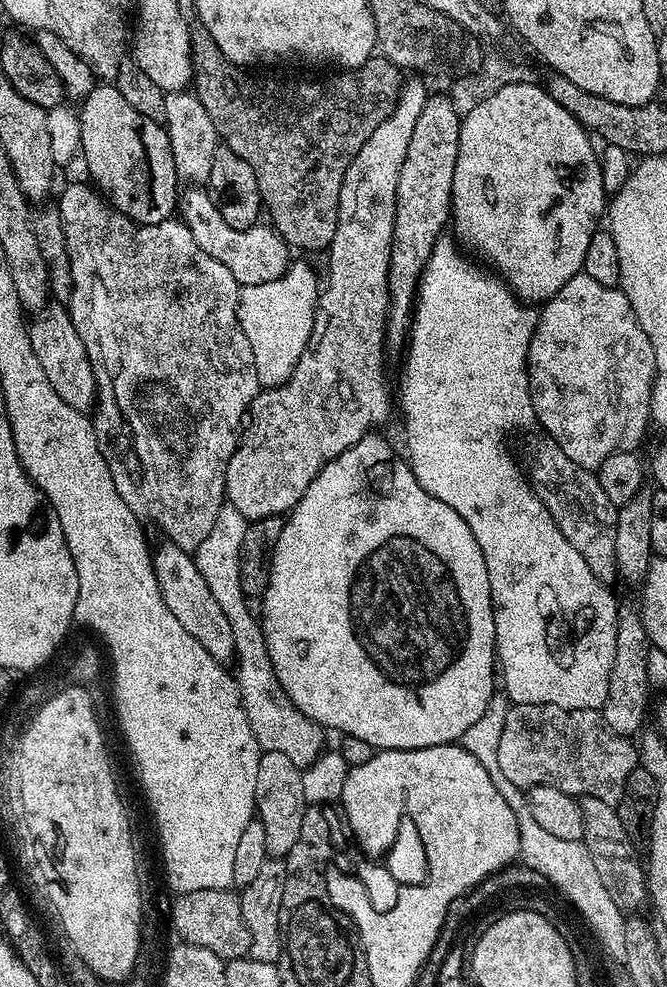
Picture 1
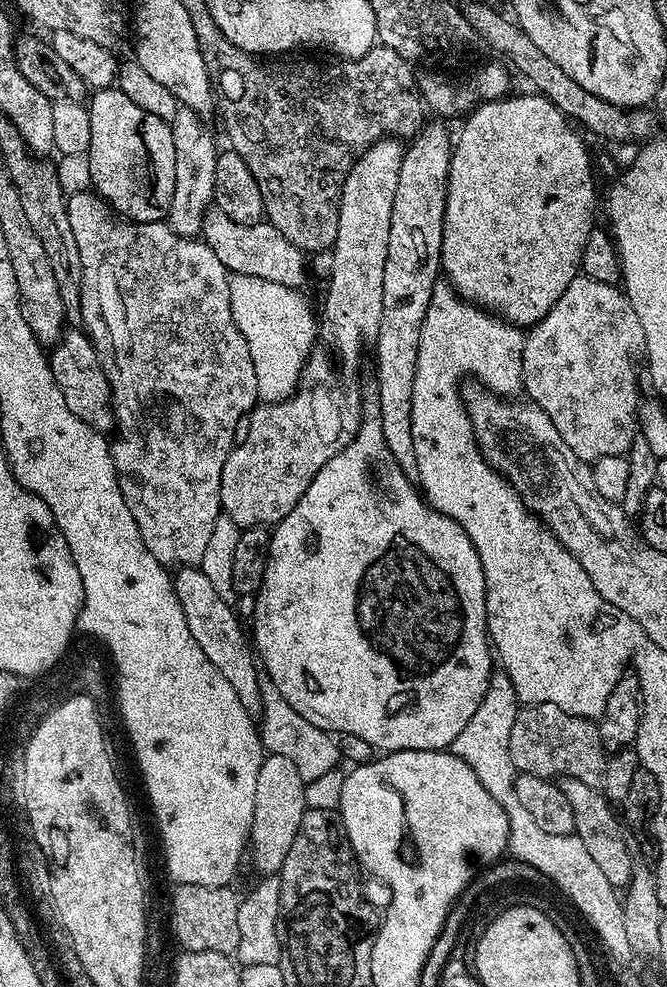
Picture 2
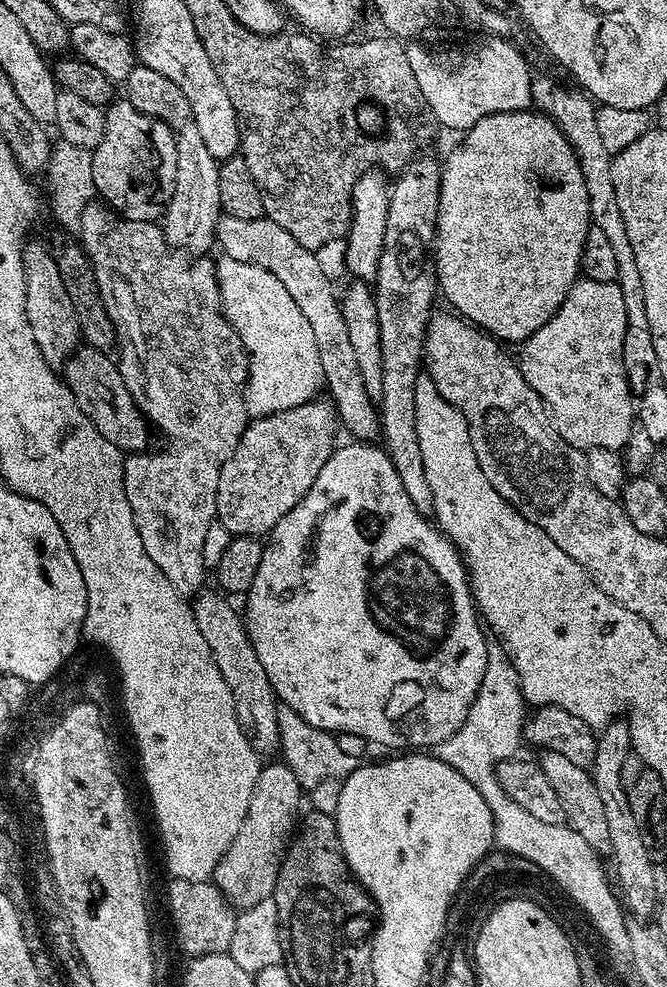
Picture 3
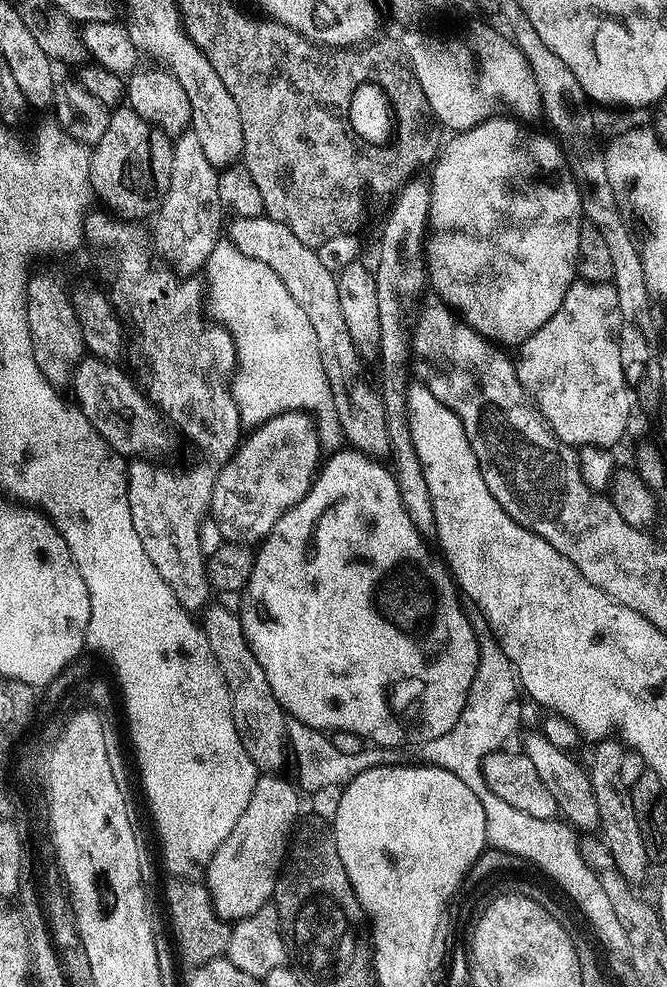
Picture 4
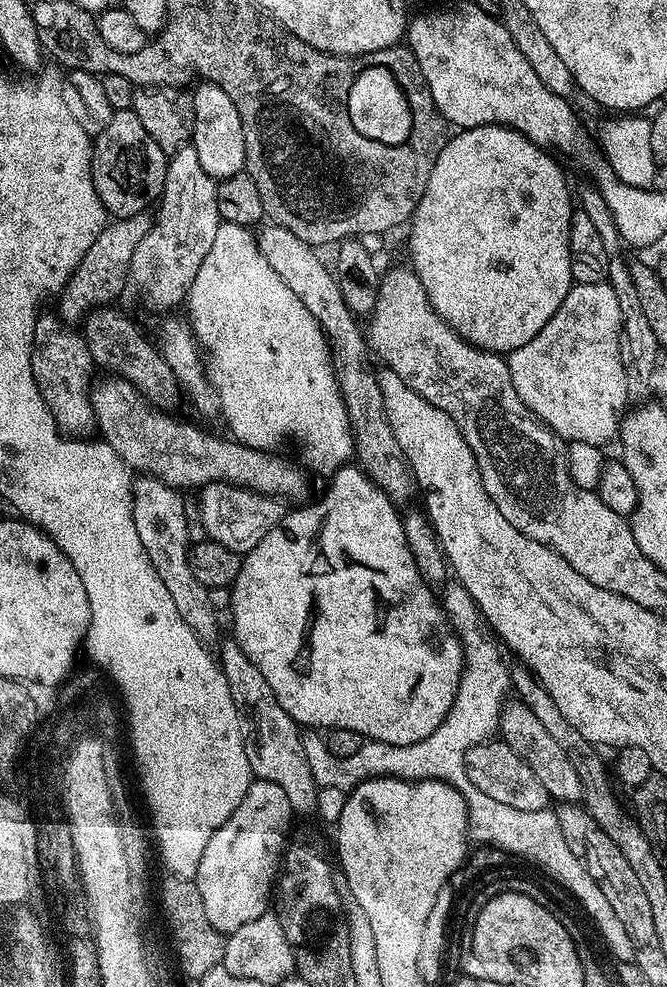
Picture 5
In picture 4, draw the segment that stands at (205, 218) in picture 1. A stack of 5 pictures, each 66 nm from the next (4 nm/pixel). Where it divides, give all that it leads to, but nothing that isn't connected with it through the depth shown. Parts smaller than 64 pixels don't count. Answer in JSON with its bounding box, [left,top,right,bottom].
[230,215,392,458]

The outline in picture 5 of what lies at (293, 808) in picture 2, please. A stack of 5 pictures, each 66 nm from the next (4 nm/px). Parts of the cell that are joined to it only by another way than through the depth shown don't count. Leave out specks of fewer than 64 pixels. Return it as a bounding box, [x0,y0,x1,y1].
[195,779,294,934]

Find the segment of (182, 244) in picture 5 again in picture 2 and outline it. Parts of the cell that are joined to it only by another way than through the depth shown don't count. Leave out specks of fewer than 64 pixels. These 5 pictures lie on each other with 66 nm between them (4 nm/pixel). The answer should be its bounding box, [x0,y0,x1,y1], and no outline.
[166,107,218,236]

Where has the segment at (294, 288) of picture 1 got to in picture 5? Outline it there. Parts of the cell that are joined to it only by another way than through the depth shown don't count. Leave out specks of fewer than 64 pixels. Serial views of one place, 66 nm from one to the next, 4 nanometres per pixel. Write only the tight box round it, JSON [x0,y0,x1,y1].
[186,223,354,474]

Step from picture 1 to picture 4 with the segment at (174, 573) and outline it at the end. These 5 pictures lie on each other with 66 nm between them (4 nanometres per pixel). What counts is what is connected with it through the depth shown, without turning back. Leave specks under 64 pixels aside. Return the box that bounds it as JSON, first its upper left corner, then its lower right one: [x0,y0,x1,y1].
[202,604,290,774]

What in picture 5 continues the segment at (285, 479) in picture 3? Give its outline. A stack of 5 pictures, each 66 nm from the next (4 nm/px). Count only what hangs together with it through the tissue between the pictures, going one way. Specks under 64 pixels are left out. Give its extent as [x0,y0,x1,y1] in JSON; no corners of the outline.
[198,483,286,554]

